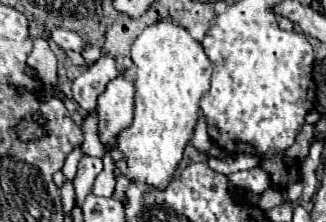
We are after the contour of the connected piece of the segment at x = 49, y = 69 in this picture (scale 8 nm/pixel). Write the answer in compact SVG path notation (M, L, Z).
M43 38L33 40L33 49L27 58L27 65L36 70L43 82L53 86L57 84L57 58Z

